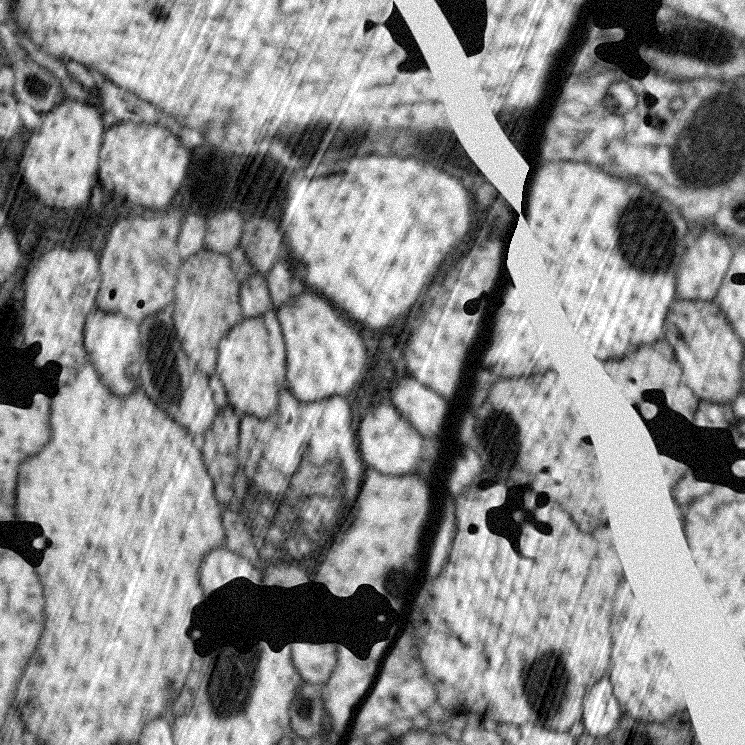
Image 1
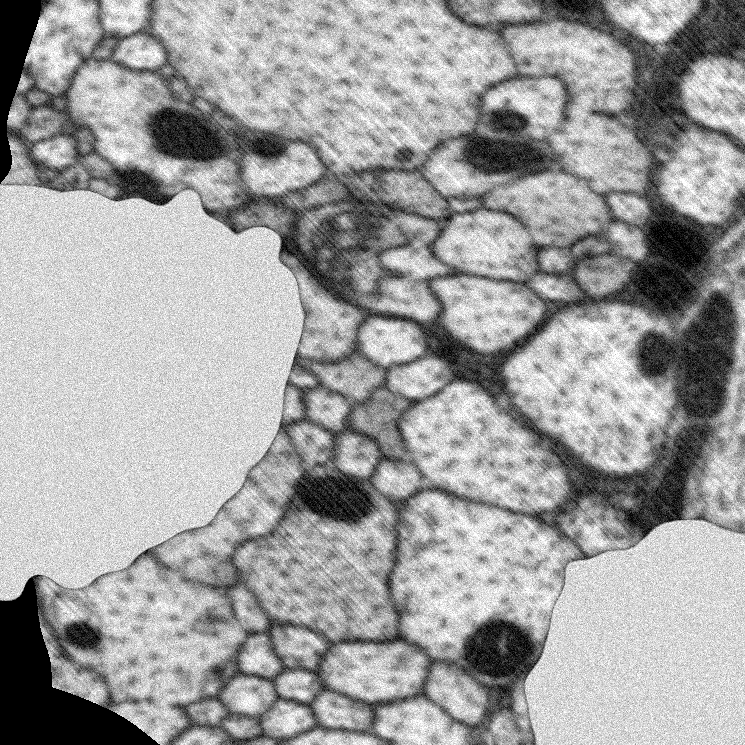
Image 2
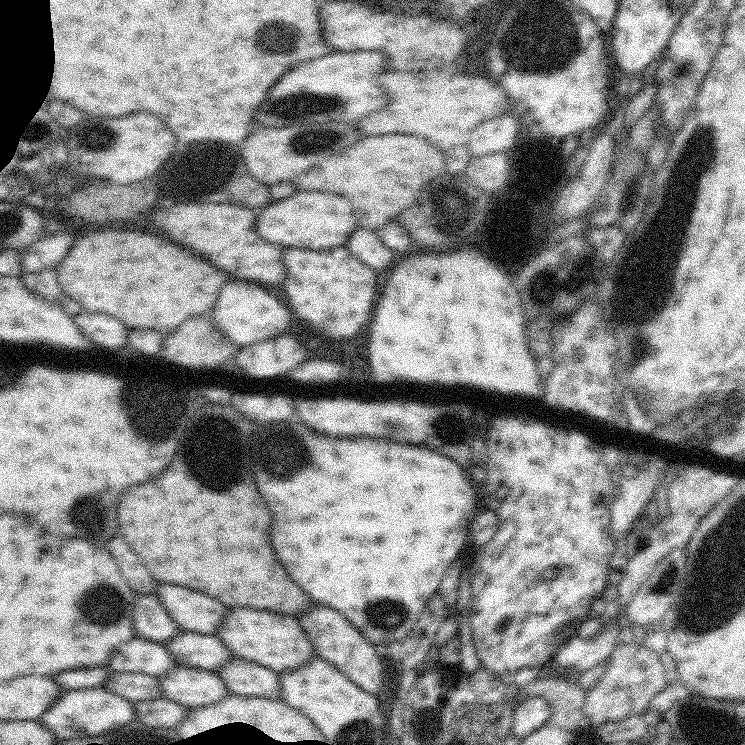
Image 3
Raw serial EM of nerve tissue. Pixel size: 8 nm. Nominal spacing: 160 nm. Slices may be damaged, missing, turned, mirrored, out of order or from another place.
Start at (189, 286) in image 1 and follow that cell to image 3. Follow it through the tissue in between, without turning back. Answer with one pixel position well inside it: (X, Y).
(385, 176)

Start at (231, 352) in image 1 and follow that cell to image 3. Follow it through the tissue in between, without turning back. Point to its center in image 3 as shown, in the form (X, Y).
(311, 220)

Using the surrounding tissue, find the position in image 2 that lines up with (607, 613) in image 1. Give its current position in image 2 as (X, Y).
(165, 552)

